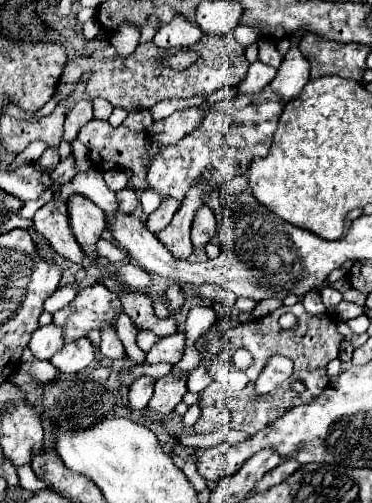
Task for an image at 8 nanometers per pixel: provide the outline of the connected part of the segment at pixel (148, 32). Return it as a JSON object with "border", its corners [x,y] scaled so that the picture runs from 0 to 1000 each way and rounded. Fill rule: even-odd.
{"border":[[[395,32],[384,56],[379,56],[379,83],[401,83],[411,80],[411,72],[427,64],[433,48],[427,48],[427,36],[422,32]]]}

